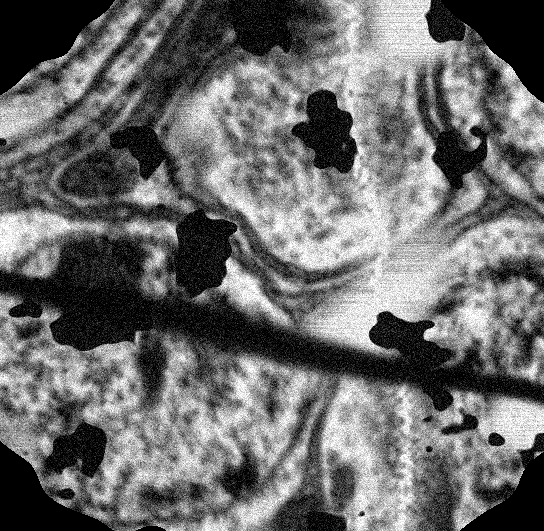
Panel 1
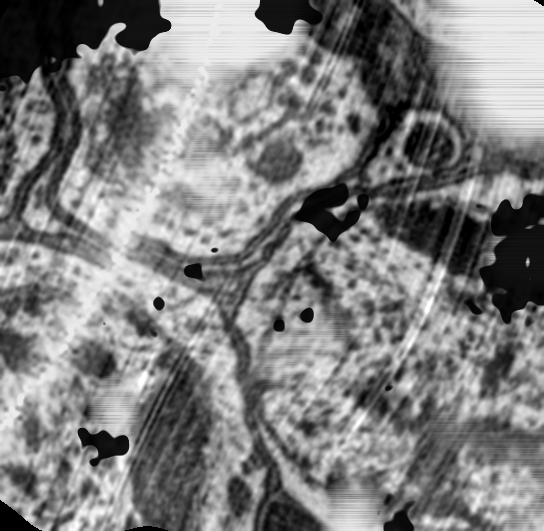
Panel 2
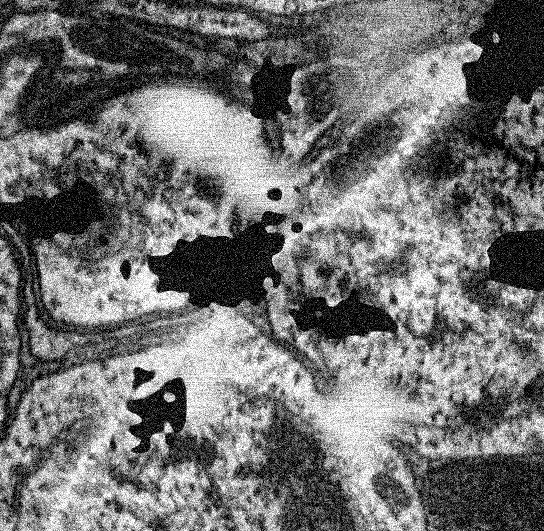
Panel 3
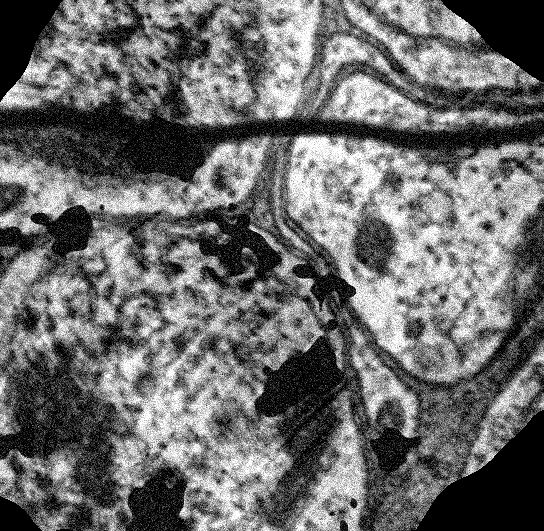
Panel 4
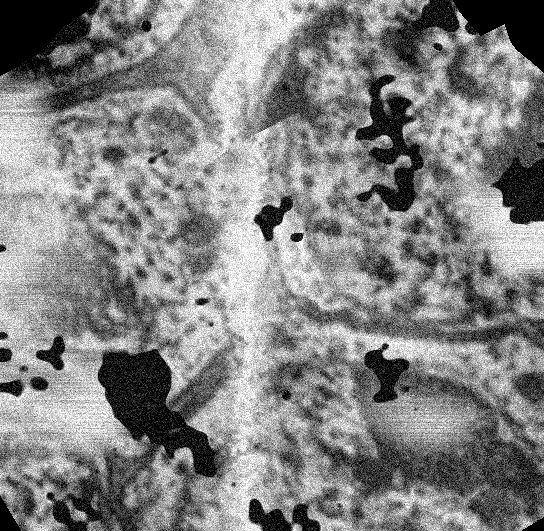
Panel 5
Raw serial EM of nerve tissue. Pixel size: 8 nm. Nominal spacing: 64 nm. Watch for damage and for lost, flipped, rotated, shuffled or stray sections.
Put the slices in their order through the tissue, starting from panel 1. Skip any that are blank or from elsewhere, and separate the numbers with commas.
1, 3, 2, 4, 5

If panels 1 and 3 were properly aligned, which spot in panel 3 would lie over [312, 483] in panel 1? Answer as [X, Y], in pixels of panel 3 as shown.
[413, 466]

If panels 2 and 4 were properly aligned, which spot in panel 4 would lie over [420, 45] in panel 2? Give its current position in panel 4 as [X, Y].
[479, 404]

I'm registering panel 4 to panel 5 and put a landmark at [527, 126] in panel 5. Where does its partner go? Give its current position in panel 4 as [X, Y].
[104, 471]

